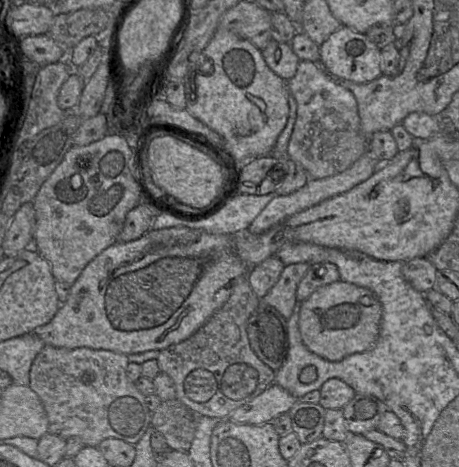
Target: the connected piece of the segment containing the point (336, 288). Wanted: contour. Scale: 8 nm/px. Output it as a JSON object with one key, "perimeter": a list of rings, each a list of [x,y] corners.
{"perimeter":[[[342,280],[317,288],[301,304],[299,329],[303,343],[329,361],[340,361],[371,349],[380,334],[382,306],[371,290]]]}

